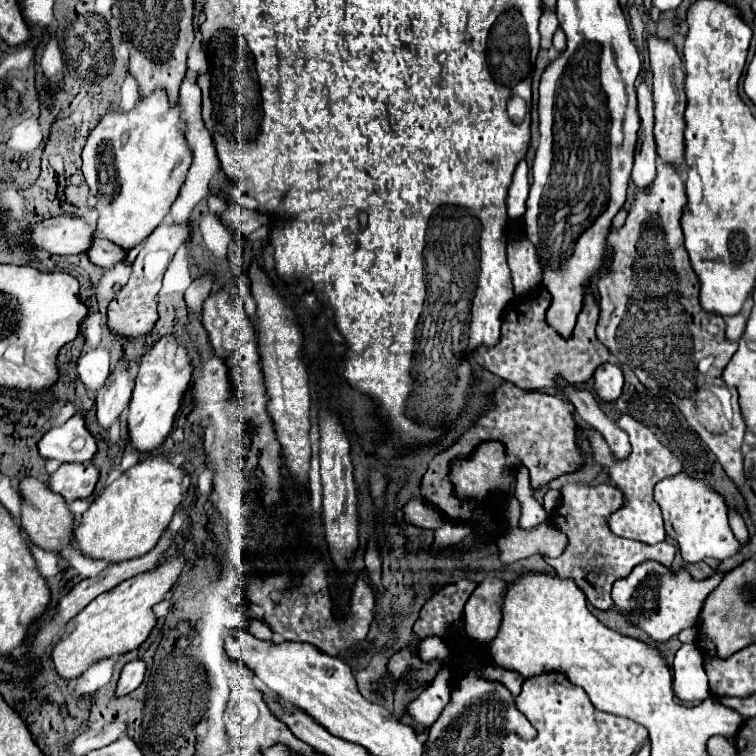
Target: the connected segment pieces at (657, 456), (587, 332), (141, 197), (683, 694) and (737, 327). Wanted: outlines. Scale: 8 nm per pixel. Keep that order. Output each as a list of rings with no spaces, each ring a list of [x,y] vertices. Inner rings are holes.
[[[620,414],[616,420],[616,426],[620,426],[628,438],[630,438],[630,446],[632,446],[632,452],[628,458],[624,460],[618,460],[608,442],[604,440],[604,436],[594,430],[594,428],[584,428],[582,434],[586,436],[586,440],[590,442],[590,448],[592,448],[592,458],[598,466],[602,466],[604,470],[608,468],[608,474],[610,474],[610,480],[616,484],[616,488],[624,494],[624,506],[618,508],[616,512],[612,512],[608,516],[608,526],[610,530],[616,534],[616,536],[622,536],[622,538],[632,538],[632,540],[640,540],[640,542],[646,542],[646,544],[658,544],[662,540],[666,540],[666,532],[664,532],[664,524],[662,524],[662,516],[660,516],[660,506],[656,504],[654,500],[654,484],[666,476],[674,476],[678,472],[684,470],[684,462],[672,454],[670,448],[666,448],[658,436],[644,424],[640,424],[638,420],[634,420],[632,416],[628,414]]]
[[[534,290],[530,294],[524,294],[520,298],[514,298],[512,304],[504,310],[502,316],[502,338],[494,348],[478,348],[474,352],[474,358],[480,366],[490,370],[492,374],[512,382],[514,386],[522,390],[546,390],[552,388],[554,378],[560,376],[566,382],[582,384],[586,382],[594,370],[608,362],[610,352],[594,334],[596,320],[598,320],[598,304],[594,300],[594,294],[588,290],[584,298],[584,308],[578,314],[576,328],[572,338],[562,340],[554,328],[550,328],[544,320],[546,308],[550,306],[550,296],[544,290]]]
[[[156,90],[148,98],[138,100],[134,110],[126,114],[110,110],[90,132],[84,146],[82,172],[98,198],[98,234],[126,252],[148,238],[162,222],[192,164],[186,140],[176,128],[178,112],[178,106],[168,104],[166,92]],[[104,152],[112,152],[112,160]]]
[[[684,644],[674,658],[674,692],[684,702],[710,698],[708,678],[702,668],[704,654],[696,644]]]
[[[742,310],[740,314],[736,314],[736,316],[732,316],[732,318],[726,320],[726,338],[730,342],[736,342],[742,336],[746,320],[748,320],[748,310]]]

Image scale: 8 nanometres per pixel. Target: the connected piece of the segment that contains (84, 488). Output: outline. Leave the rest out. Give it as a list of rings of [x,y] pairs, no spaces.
[[[84,462],[84,464],[60,464],[60,468],[50,474],[48,488],[56,494],[60,494],[66,502],[86,498],[92,494],[94,486],[98,482],[98,470],[96,466]]]

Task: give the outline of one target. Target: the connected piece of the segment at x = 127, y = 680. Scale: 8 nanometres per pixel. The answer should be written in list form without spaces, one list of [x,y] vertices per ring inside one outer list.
[[[142,660],[128,662],[120,672],[120,678],[116,684],[116,696],[126,696],[132,690],[136,690],[140,686],[140,682],[144,680],[144,672],[146,672],[146,666]]]

